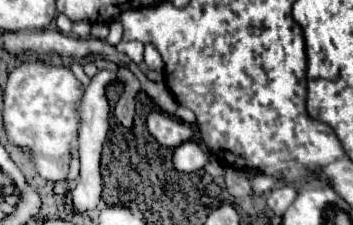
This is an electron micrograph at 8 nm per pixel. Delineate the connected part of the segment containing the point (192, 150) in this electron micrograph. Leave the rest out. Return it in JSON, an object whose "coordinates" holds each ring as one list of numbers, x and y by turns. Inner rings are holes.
{"coordinates":[[192,139,174,149,174,167,182,173,198,171,204,167,206,161,208,161,206,155,200,151,196,141,192,141]]}

